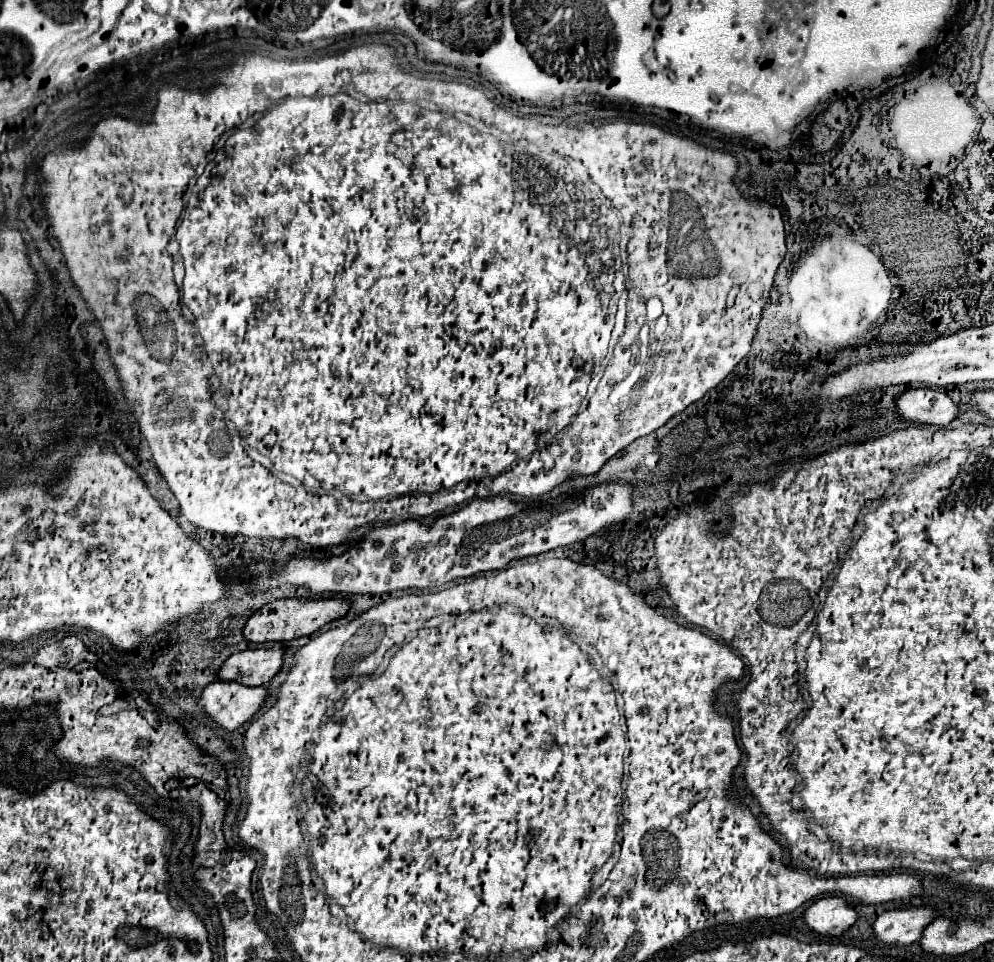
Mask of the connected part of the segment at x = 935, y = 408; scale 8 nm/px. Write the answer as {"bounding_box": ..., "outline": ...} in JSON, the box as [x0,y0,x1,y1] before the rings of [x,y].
{"bounding_box":[894,388,958,426],"outline":[[[910,388],[896,398],[894,406],[900,418],[918,424],[946,426],[958,414],[956,404],[946,396],[946,392],[932,388]]]}

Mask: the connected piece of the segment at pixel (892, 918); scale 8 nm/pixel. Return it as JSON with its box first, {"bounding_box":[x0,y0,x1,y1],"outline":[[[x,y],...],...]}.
{"bounding_box":[872,908,936,946],"outline":[[[902,908],[882,912],[872,924],[872,934],[884,944],[908,946],[920,938],[922,926],[934,920],[934,916],[936,914],[932,908]]]}

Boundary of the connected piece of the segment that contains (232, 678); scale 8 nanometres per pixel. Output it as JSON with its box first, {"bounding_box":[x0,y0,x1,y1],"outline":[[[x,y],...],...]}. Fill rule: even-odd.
{"bounding_box":[218,644,282,686],"outline":[[[282,644],[232,654],[218,670],[218,680],[244,686],[266,684],[282,666]]]}

